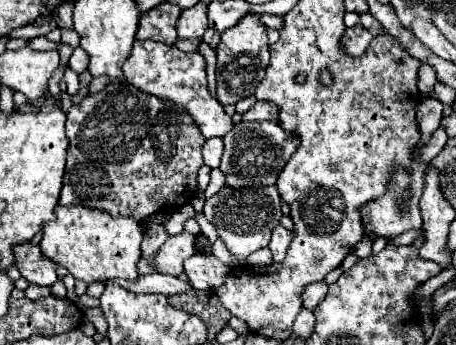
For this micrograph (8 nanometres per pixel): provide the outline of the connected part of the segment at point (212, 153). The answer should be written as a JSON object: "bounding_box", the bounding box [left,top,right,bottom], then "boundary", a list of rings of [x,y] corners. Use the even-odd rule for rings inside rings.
{"bounding_box":[203,138,223,168],"boundary":[[[221,138],[205,140],[205,144],[203,144],[203,160],[205,160],[207,166],[217,168],[219,160],[221,160],[221,154],[223,154],[223,140]]]}

